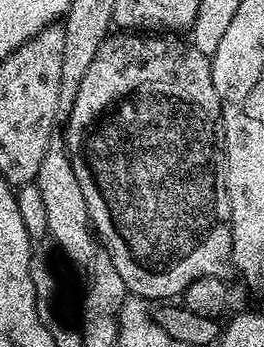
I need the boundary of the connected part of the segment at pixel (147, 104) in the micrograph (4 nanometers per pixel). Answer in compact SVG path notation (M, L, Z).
M156 33L109 34L98 49L94 61L90 61L90 69L86 69L82 85L78 85L78 93L66 124L66 146L70 165L74 165L78 185L82 185L82 194L86 196L86 209L92 218L95 234L110 261L114 261L114 269L118 269L118 277L122 277L129 293L149 301L172 301L175 295L176 298L183 296L190 281L198 281L198 277L227 276L232 258L232 210L228 200L228 185L224 182L224 120L220 118L220 98L214 89L212 60L209 56L203 55L191 42L184 40L183 43L180 37L161 37Z

